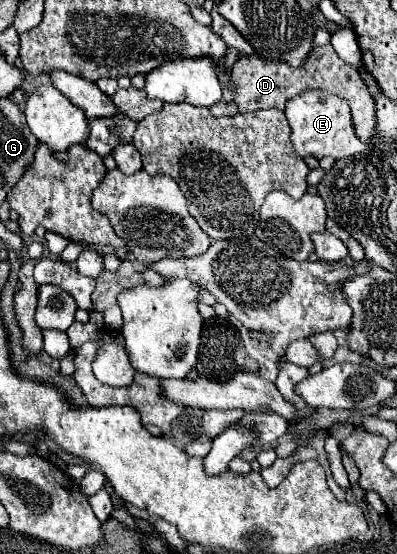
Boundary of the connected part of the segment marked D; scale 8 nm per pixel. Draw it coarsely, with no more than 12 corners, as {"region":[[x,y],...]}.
{"region":[[332,45],[314,47],[302,69],[248,55],[234,63],[240,113],[284,109],[320,89],[350,105],[370,145],[376,109],[358,69]]}

